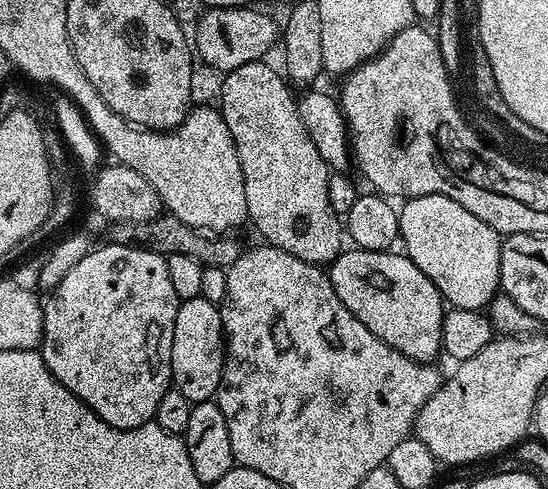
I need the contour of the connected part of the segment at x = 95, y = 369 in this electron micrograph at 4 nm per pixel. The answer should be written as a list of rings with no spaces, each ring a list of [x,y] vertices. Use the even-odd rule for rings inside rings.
[[[108,242],[108,247],[96,246],[88,255],[81,257],[65,277],[50,292],[51,295],[43,303],[43,342],[41,344],[41,362],[49,369],[49,373],[69,393],[73,393],[86,406],[88,411],[97,413],[101,421],[105,421],[109,426],[115,427],[118,431],[140,427],[154,420],[157,413],[157,405],[161,397],[169,389],[169,380],[171,377],[171,350],[173,349],[173,321],[177,321],[177,309],[179,308],[180,299],[173,289],[169,278],[169,265],[166,258],[152,251],[146,251],[143,247],[128,245],[127,243]]]

